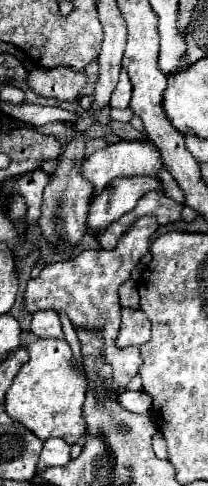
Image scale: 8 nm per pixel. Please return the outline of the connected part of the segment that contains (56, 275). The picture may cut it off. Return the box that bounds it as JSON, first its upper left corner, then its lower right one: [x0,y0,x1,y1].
[24,217,158,391]

